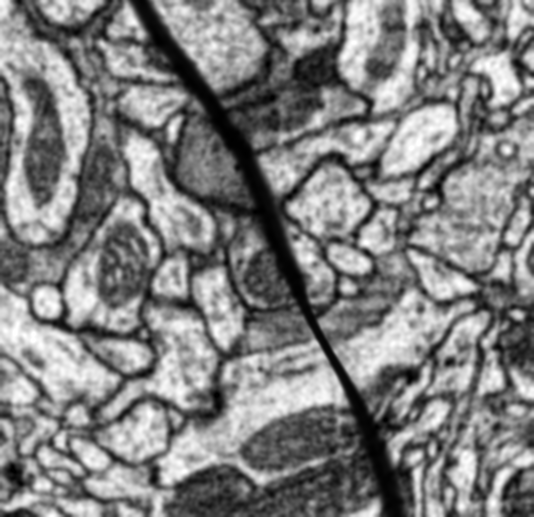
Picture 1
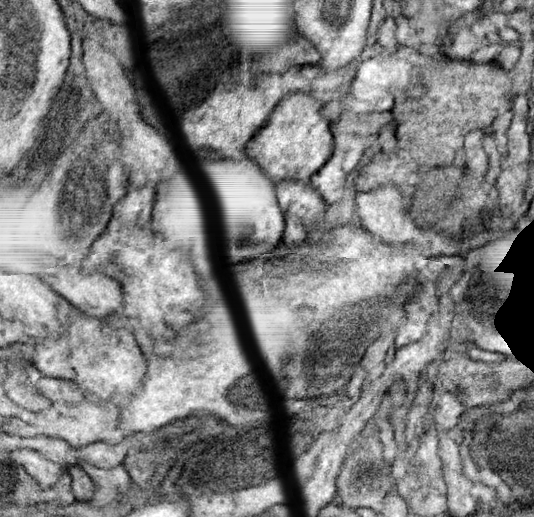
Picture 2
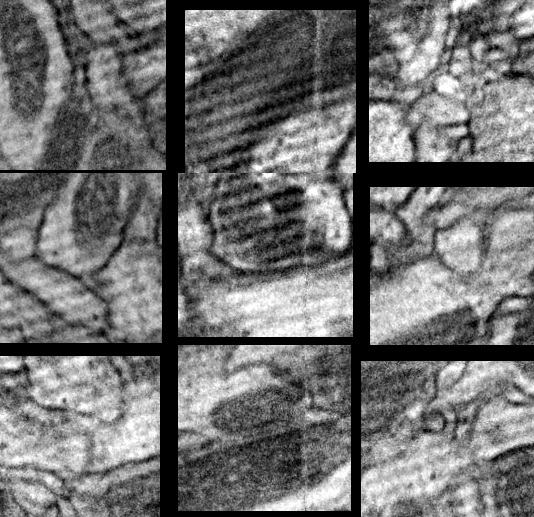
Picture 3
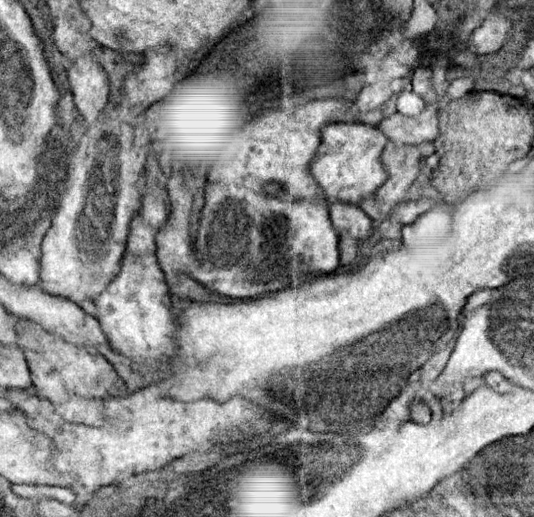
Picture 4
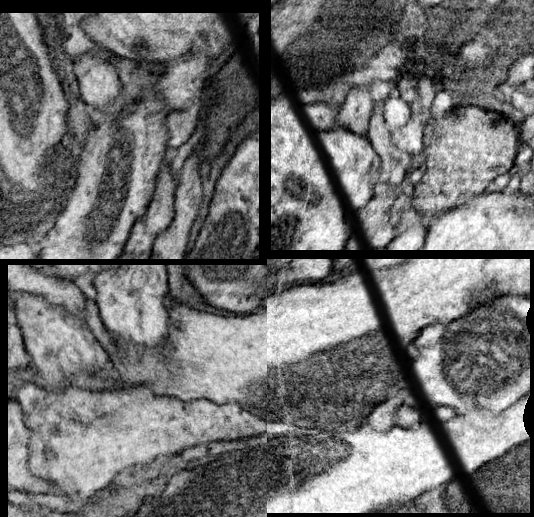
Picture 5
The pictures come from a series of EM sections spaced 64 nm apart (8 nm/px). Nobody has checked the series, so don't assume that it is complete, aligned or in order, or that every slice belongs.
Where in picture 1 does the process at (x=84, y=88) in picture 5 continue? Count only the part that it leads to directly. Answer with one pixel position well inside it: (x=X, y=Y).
(x=182, y=223)

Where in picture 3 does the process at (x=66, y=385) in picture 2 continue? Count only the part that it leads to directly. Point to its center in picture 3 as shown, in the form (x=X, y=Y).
(x=25, y=407)

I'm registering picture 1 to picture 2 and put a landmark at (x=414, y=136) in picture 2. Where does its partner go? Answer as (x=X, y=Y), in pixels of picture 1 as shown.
(x=455, y=189)

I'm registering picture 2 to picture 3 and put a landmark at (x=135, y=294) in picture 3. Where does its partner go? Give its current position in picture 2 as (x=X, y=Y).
(x=151, y=270)

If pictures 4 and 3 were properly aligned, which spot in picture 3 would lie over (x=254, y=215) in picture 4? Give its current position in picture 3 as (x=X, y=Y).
(x=269, y=190)

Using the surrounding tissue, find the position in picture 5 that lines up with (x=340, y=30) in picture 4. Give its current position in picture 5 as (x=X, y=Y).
(x=330, y=25)

